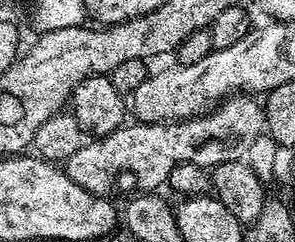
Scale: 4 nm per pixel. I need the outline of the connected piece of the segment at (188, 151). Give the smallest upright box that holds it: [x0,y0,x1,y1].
[64,95,266,197]

